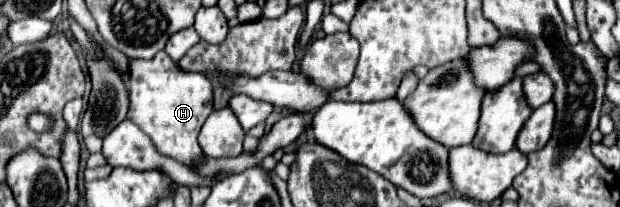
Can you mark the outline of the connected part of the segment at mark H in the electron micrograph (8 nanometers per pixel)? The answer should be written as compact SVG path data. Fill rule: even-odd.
M164 51L152 59L132 59L128 65L130 111L128 119L138 125L162 155L168 155L188 167L204 155L196 141L200 127L212 113L212 85L202 73L186 73Z

